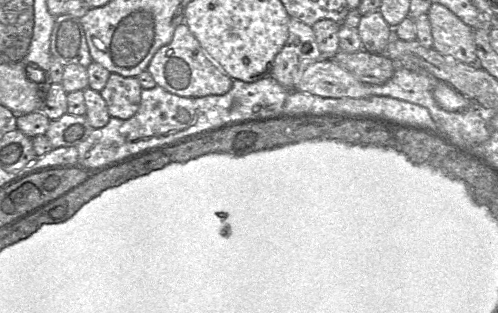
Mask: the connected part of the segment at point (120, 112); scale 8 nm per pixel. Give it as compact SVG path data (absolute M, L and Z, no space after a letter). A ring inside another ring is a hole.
M111 73L100 91L110 117L127 120L139 109L142 87L137 77L124 77Z

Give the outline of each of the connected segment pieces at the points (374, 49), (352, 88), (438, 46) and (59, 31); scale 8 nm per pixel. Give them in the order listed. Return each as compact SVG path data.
M380 11L362 15L357 27L363 49L373 54L383 54L394 37L393 29L387 24Z
M321 58L308 65L294 90L330 98L371 96L368 86L331 59Z
M432 3L427 15L435 50L456 61L478 65L473 28L439 3Z
M69 14L55 17L50 52L64 67L80 64L87 68L93 62L80 18Z

